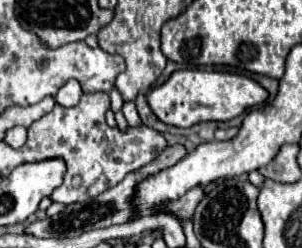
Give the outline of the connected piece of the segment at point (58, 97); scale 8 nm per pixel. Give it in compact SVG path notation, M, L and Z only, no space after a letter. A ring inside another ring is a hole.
M69 80L65 86L59 88L59 92L55 94L55 102L61 106L75 106L81 98L81 86L77 80Z

